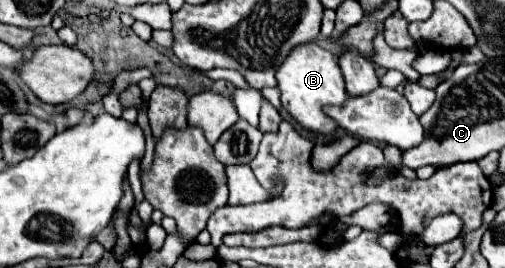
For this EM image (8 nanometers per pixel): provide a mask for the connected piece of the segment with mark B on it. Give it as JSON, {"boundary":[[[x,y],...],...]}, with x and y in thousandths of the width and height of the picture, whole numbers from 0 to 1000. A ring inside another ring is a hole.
{"boundary":[[[604,157],[584,172],[584,187],[576,187],[576,201],[568,201],[568,216],[560,224],[560,239],[549,254],[549,313],[556,328],[556,381],[560,403],[608,485],[624,493],[624,500],[655,500],[667,463],[659,448],[651,448],[640,425],[640,396],[648,388],[679,388],[679,373],[687,373],[687,343],[683,343],[683,299],[675,276],[675,254],[667,239],[667,216],[636,179],[628,157]]]}

